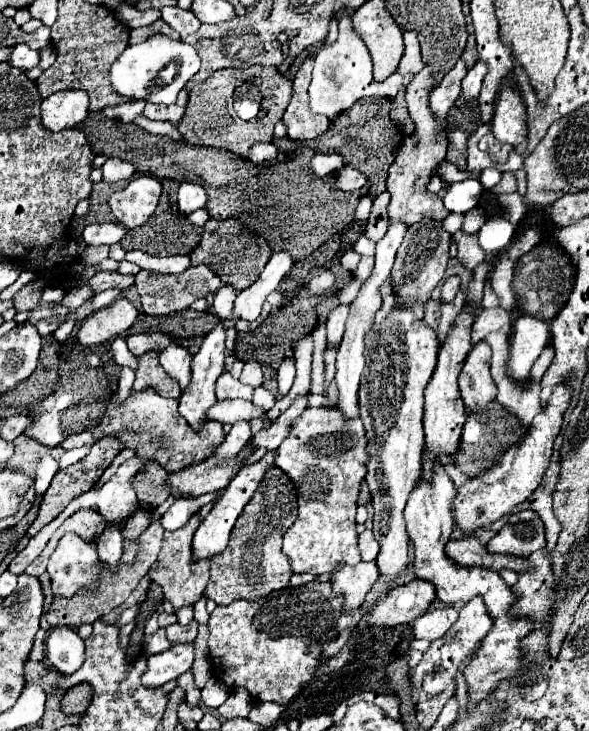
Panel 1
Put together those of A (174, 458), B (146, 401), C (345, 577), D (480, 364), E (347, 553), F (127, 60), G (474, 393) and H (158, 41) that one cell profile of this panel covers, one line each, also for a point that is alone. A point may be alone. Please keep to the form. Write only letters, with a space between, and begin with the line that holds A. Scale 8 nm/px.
A B
C
D G
E
F H

